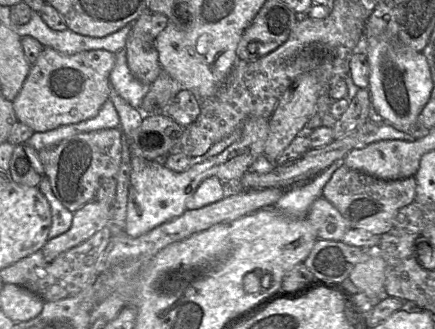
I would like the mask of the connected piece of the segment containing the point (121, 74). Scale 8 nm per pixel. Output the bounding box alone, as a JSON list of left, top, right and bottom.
[110,50,151,110]

